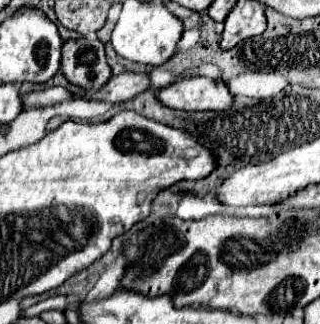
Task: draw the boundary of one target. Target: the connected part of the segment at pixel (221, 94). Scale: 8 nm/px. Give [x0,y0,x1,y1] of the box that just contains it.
[157,78,233,112]

